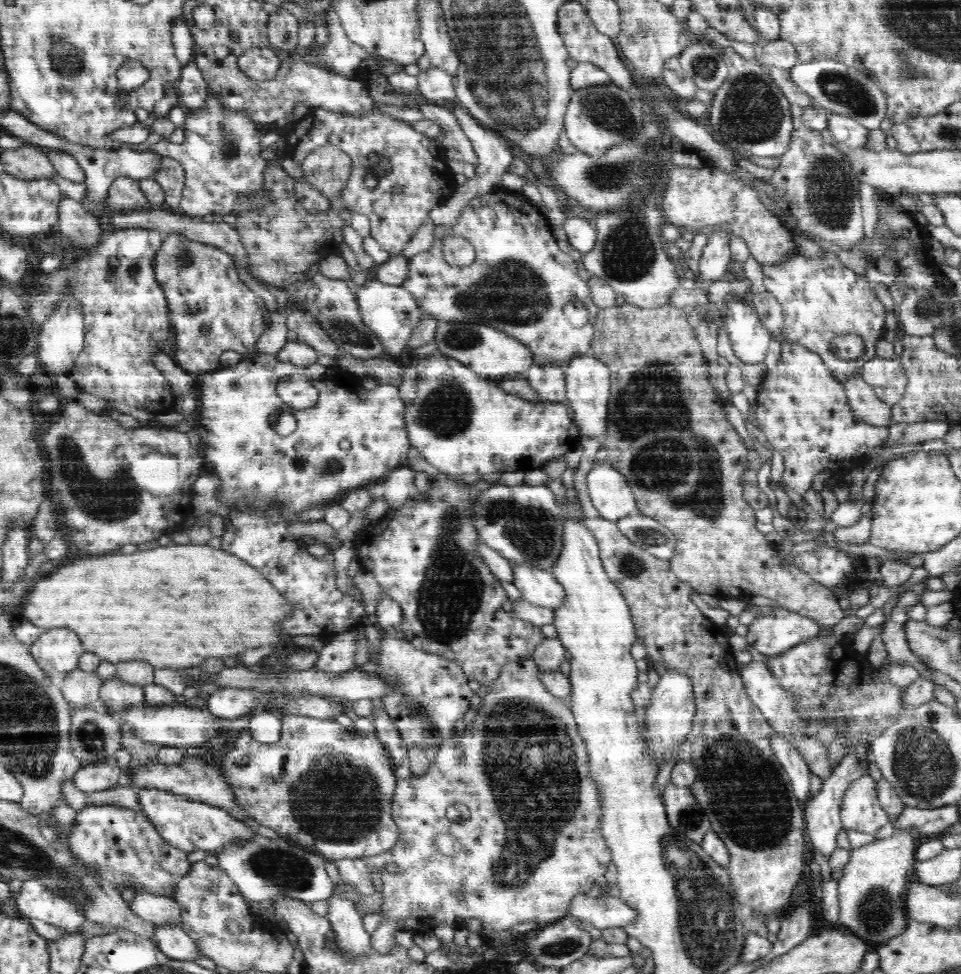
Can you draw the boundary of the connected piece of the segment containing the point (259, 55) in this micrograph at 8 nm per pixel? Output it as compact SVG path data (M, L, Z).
M254 47L238 56L238 67L256 82L269 82L279 71L279 57L273 48Z

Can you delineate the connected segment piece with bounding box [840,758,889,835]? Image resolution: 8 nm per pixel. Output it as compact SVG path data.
M864 758L864 776L848 786L840 804L840 814L844 829L874 835L889 820L877 797L877 782L868 774L870 761Z

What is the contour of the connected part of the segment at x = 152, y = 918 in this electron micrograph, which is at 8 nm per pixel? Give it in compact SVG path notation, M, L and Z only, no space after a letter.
M137 892L133 901L128 905L140 918L155 924L155 926L182 925L180 905L172 896L154 896L149 892Z

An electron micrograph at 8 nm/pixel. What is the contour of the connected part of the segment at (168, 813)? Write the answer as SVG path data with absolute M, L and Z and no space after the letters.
M140 788L136 791L143 814L158 831L161 840L172 848L179 848L187 853L194 850L218 851L228 844L240 846L242 842L250 842L254 838L252 829L246 823L234 818L223 808L202 801L192 801L186 796L157 788Z

